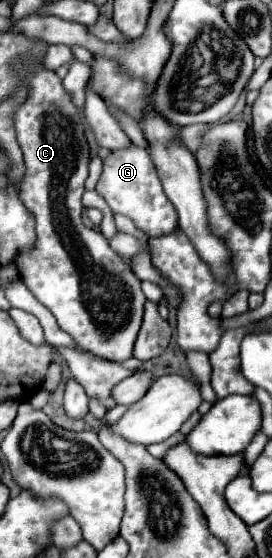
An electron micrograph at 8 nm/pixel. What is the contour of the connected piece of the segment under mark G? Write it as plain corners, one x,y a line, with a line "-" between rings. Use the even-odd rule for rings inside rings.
131,146
125,150
113,150
111,156
103,160
103,172
97,182
97,192
105,198
113,212
131,218
135,226
149,238
169,234
169,230
175,230
177,226
177,212
165,196
155,166
145,148

